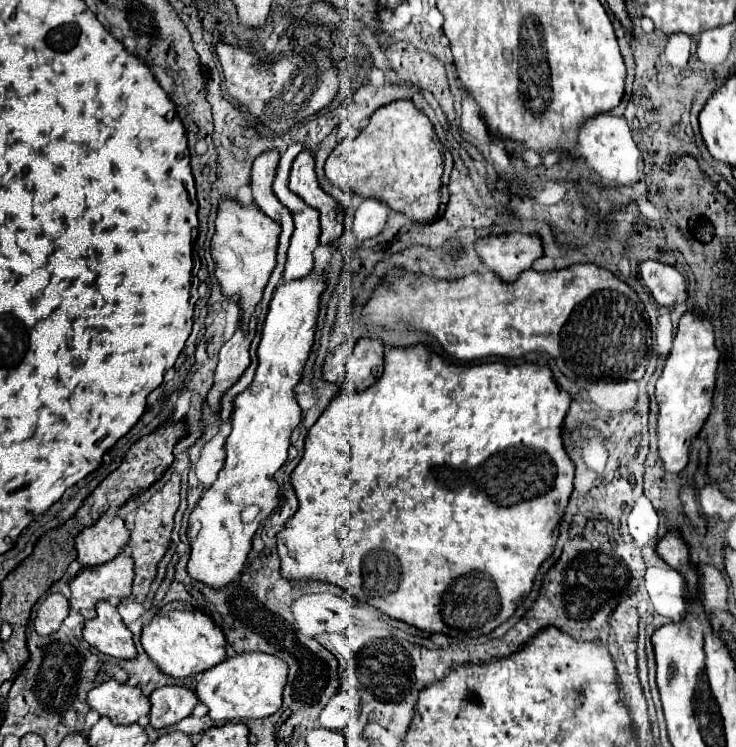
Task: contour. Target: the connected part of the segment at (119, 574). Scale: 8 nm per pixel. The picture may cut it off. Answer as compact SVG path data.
M119 553L109 563L99 567L83 567L69 579L69 607L79 611L85 619L95 617L95 603L109 599L123 599L131 593L133 559Z

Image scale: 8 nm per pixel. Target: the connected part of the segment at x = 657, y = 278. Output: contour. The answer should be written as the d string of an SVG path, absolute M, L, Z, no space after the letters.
M645 261L641 263L639 271L641 271L643 283L647 285L657 305L671 309L687 297L685 277L675 267L663 265L659 261Z

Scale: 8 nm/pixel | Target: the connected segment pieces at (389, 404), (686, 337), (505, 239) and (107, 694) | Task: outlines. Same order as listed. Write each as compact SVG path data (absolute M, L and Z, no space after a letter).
M423 345L387 351L381 379L361 393L353 393L353 389L345 387L309 429L303 459L291 475L299 509L277 535L281 575L295 581L317 579L339 585L359 603L369 603L385 615L427 633L445 633L447 637L459 639L491 633L515 613L517 603L531 591L541 563L553 553L557 525L573 491L575 473L575 465L567 457L561 443L561 425L569 405L569 393L559 389L549 367L539 367L533 363L507 365L501 361L471 367L453 365Z
M693 313L683 315L665 369L655 383L655 399L659 405L659 425L657 425L659 459L663 461L663 469L667 473L681 473L689 461L691 441L701 431L711 411L717 363L719 363L719 351L715 347L711 321L695 317Z
M509 233L477 239L475 251L483 265L487 265L503 281L511 283L519 277L519 273L531 269L533 261L543 255L543 245L537 235Z
M107 681L89 691L87 703L99 715L109 717L115 725L131 725L141 715L149 715L149 699L139 687Z

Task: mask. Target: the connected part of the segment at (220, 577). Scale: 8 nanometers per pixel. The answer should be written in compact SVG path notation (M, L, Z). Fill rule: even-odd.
M311 273L299 281L289 281L289 283L279 285L273 293L271 303L269 303L269 313L267 313L261 343L257 349L259 365L255 371L255 379L243 393L239 393L235 397L235 409L231 415L231 435L225 441L225 451L227 451L225 465L219 471L217 481L203 493L201 501L197 503L197 507L193 509L193 513L189 517L187 537L189 537L189 545L191 545L191 555L187 561L187 573L207 587L223 589L223 587L227 587L227 583L233 583L239 577L239 573L243 573L255 531L259 529L261 521L267 515L271 515L279 505L281 487L275 481L275 473L285 465L291 431L301 421L301 409L295 403L293 387L301 379L303 365L305 365L311 345L313 345L315 317L319 311L319 295L323 289L325 289L325 279L321 277L321 273L315 273L315 275ZM247 505L257 505L261 509L261 513L255 517L255 521L245 525L241 521L241 511Z

